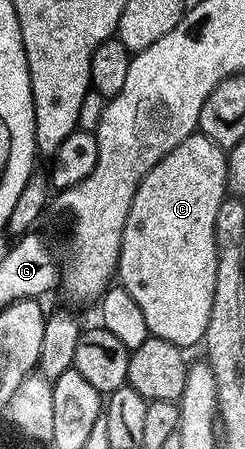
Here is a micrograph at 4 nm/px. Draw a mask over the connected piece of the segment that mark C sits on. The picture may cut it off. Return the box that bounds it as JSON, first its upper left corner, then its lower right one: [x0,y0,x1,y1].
[118,131,227,347]

